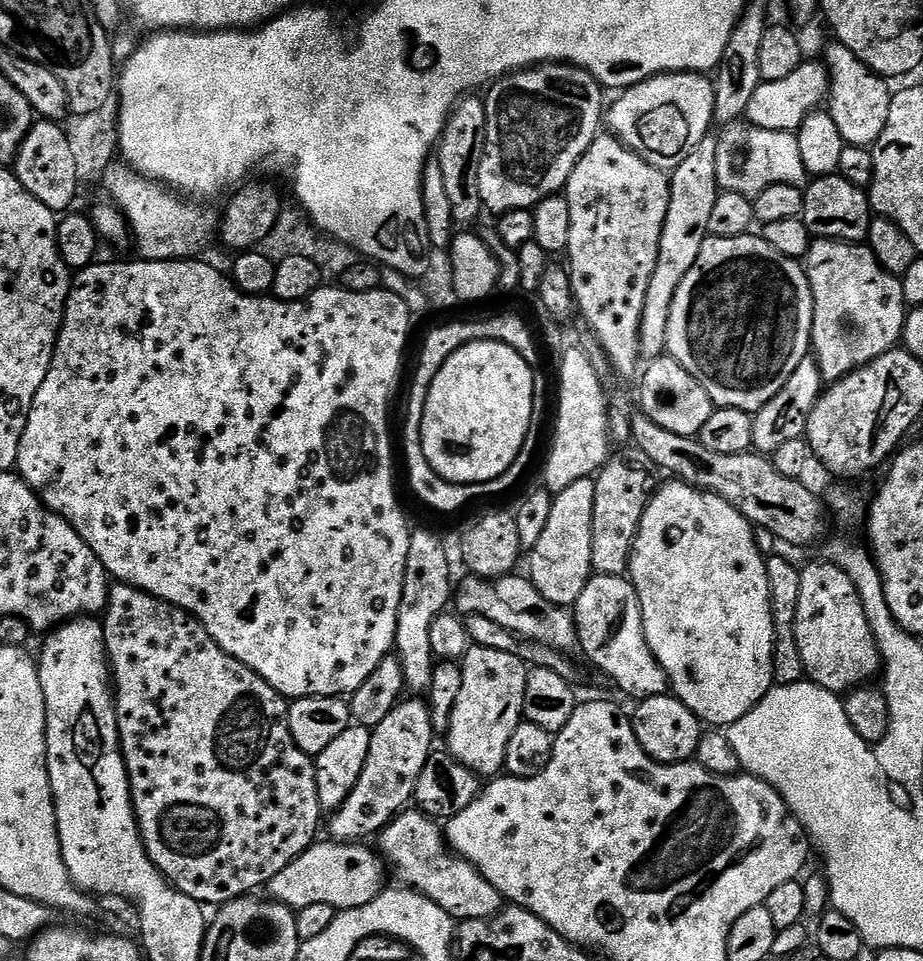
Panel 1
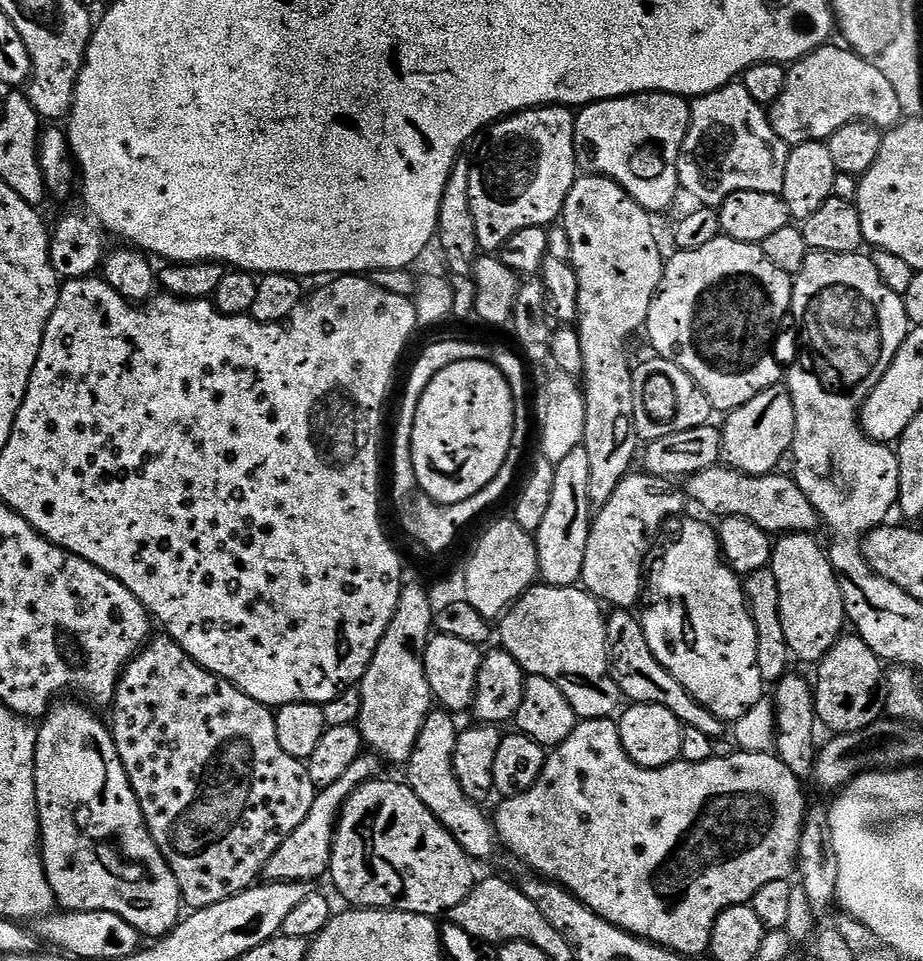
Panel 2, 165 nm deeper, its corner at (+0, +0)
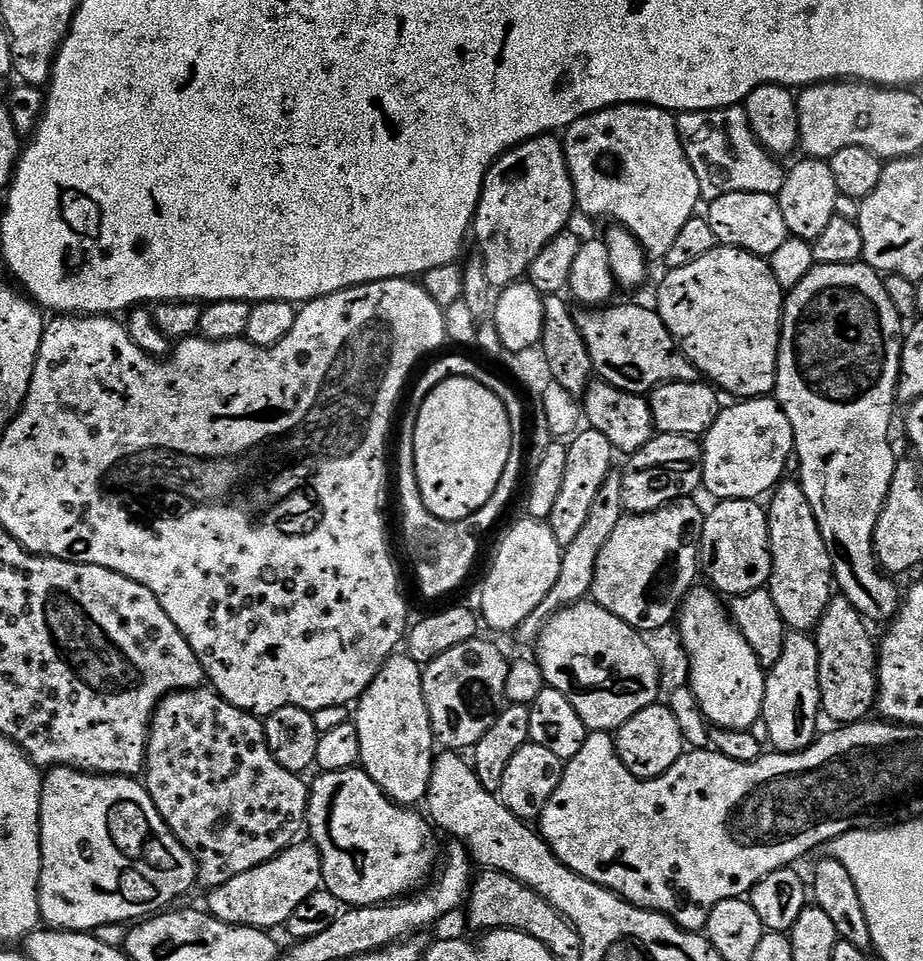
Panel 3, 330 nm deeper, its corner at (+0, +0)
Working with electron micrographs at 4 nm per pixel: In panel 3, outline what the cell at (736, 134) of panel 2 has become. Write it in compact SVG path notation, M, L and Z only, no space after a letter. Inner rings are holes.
M743 107L681 112L676 116L676 129L686 158L694 174L698 174L700 195L705 201L739 192L779 197L786 175L785 165L780 165L783 163L758 143Z

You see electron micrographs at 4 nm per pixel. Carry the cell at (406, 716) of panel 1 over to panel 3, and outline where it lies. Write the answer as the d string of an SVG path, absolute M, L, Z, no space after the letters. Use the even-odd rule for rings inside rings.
M311 842L300 843L292 843L270 862L254 870L246 870L246 874L238 874L238 878L230 878L230 882L222 882L222 886L211 889L207 893L207 911L227 924L241 924L265 930L273 930L279 924L280 927L287 925L294 909L305 898L310 898L310 894L321 891L324 882L320 851Z

